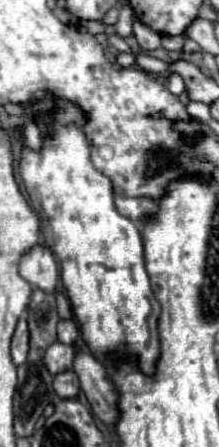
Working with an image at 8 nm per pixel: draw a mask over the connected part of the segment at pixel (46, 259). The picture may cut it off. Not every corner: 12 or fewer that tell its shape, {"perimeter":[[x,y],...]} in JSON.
{"perimeter":[[35,245],[19,263],[19,273],[39,289],[55,291],[57,261]]}

